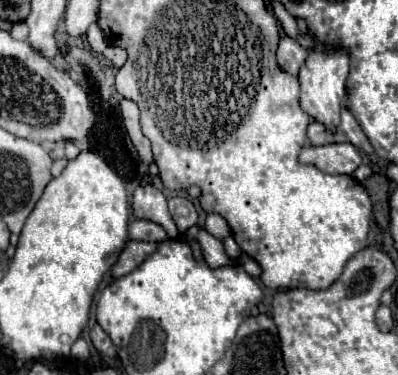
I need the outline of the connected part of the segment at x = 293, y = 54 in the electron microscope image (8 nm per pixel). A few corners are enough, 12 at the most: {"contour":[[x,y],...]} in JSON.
{"contour":[[284,35],[276,57],[286,73],[298,75],[306,51]]}

